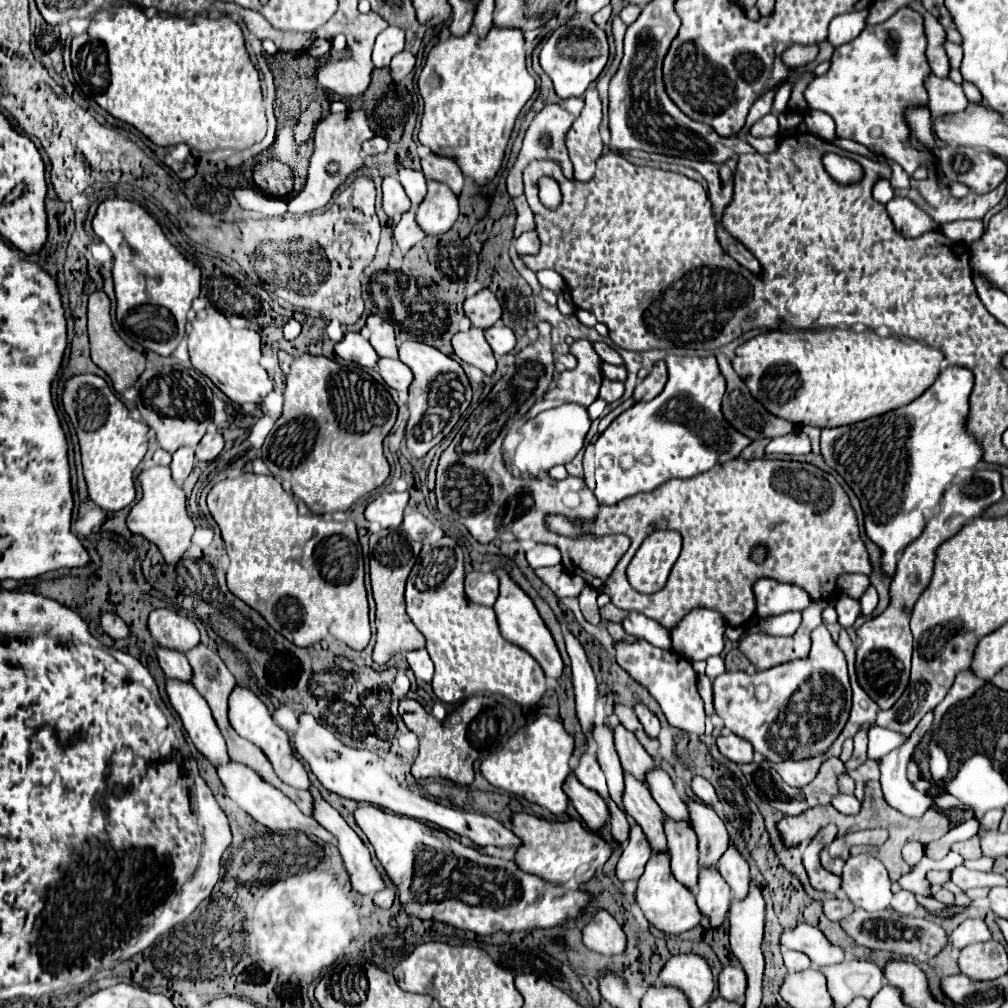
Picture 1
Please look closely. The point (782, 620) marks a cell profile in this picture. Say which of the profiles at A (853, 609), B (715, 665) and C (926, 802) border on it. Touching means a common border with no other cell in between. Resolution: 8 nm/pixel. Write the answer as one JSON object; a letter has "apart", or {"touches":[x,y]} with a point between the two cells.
{"A":"apart","B":"apart","C":"apart"}

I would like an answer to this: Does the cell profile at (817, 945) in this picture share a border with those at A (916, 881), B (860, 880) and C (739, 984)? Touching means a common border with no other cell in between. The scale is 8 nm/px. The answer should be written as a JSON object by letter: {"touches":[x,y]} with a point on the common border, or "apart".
{"A":"apart","B":"apart","C":"apart"}

